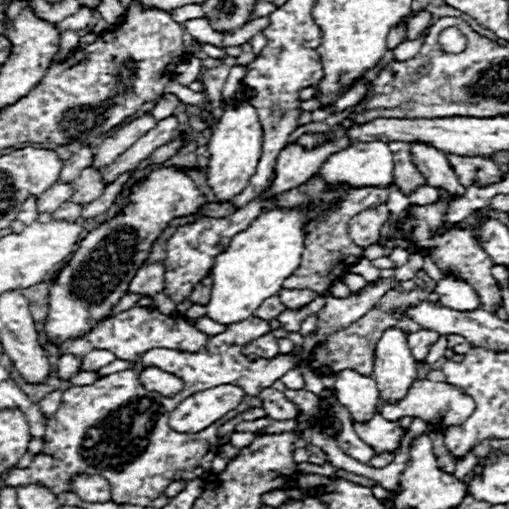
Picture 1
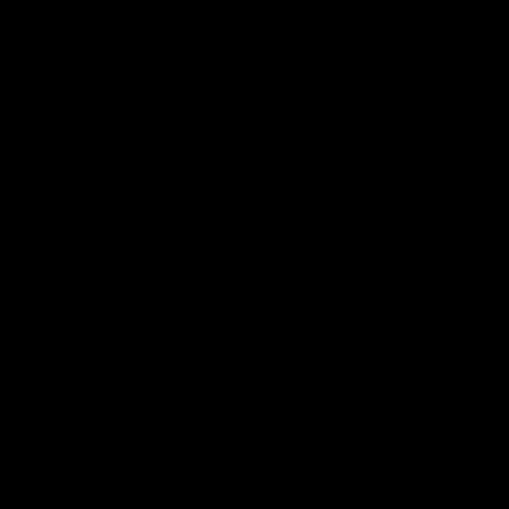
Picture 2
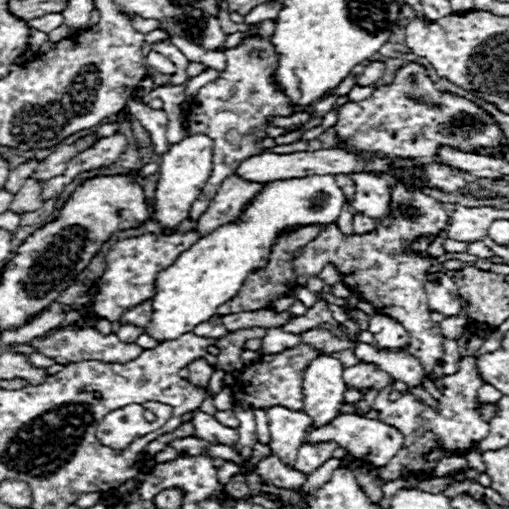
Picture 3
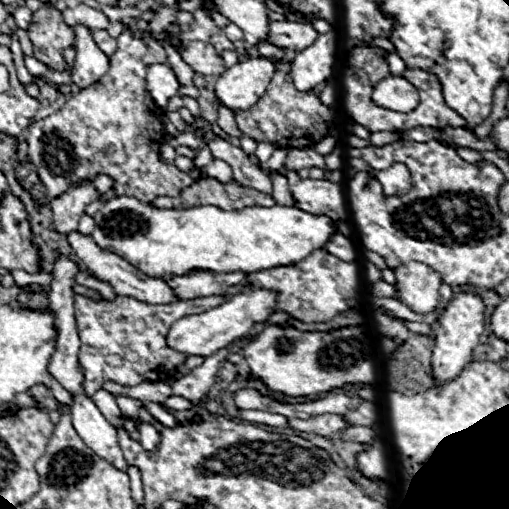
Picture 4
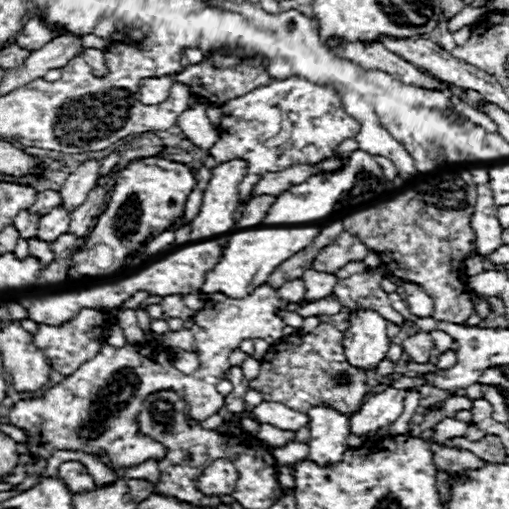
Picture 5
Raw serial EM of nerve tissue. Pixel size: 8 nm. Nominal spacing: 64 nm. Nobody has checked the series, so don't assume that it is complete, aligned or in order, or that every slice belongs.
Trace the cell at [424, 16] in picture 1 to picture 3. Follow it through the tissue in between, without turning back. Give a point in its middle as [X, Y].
[374, 72]

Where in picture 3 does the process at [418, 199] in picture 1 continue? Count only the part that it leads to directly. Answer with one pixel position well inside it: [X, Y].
[361, 224]

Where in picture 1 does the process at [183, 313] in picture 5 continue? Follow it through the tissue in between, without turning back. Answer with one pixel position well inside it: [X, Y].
[200, 294]

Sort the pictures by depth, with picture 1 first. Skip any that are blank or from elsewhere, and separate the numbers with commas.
1, 3, 4, 5

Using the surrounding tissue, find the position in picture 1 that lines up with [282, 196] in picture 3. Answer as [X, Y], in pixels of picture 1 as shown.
[333, 168]

